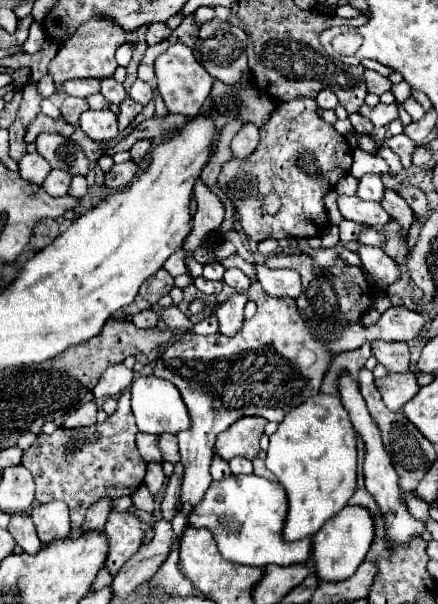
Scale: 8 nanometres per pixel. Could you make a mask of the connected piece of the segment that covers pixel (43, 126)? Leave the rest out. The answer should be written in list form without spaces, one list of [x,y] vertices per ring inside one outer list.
[[[37,115],[35,123],[29,125],[25,141],[27,143],[35,143],[39,133],[61,133],[63,137],[69,137],[75,131],[73,125],[69,125],[65,119],[51,119],[47,115]]]

